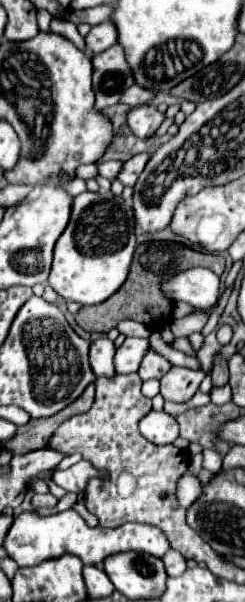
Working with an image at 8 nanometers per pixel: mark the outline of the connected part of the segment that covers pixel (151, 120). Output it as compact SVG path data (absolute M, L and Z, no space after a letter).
M141 105L141 107L133 109L133 111L129 113L129 119L127 119L131 131L133 131L137 137L141 137L141 139L151 137L151 135L159 129L159 125L161 125L163 121L165 121L165 113L161 113L161 111L159 111L157 107L153 107L153 105Z

